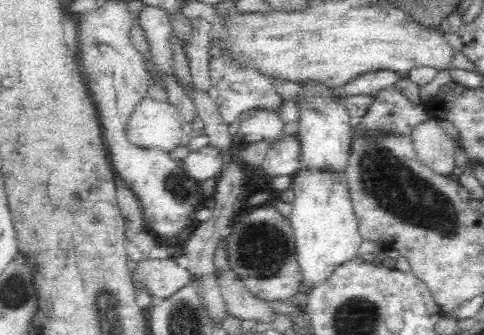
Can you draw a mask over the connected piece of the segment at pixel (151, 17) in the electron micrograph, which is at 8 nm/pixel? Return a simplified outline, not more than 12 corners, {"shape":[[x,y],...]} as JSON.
{"shape":[[146,5],[138,18],[158,74],[172,71],[173,31],[162,6]]}

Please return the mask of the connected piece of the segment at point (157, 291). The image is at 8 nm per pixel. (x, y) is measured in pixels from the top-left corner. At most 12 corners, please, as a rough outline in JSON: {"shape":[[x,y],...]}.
{"shape":[[144,258],[133,267],[136,286],[148,283],[155,300],[191,284],[184,261]]}

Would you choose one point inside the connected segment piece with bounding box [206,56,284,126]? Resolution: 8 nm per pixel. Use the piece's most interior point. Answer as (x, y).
(235, 90)

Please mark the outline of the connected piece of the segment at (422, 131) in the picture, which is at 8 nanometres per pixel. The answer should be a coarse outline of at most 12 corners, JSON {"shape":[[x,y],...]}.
{"shape":[[438,120],[412,127],[416,156],[436,174],[452,177],[456,145]]}

